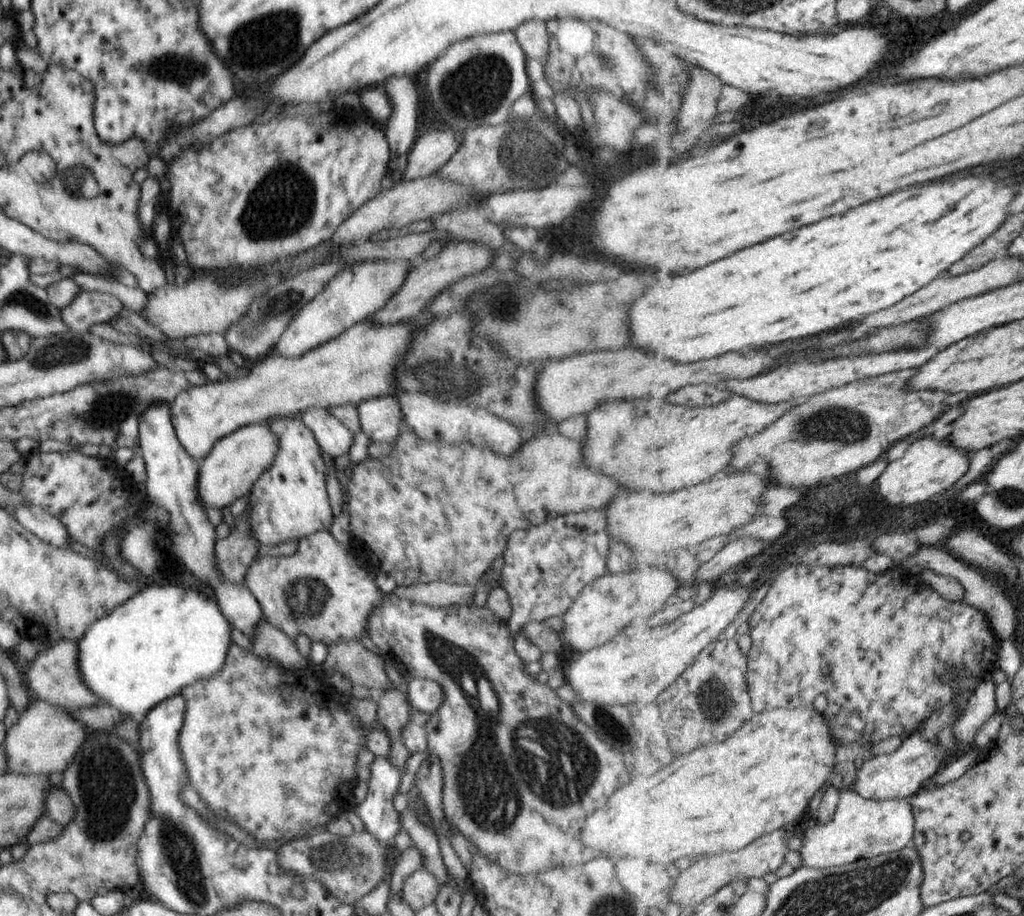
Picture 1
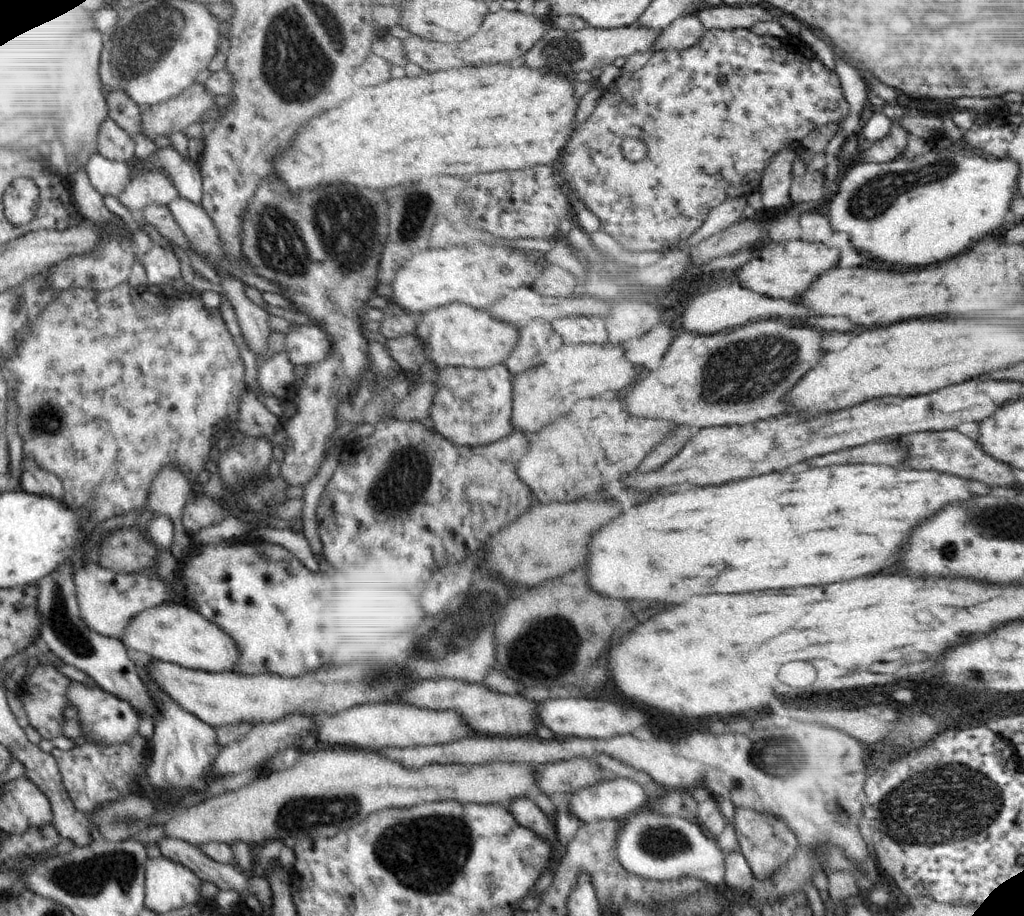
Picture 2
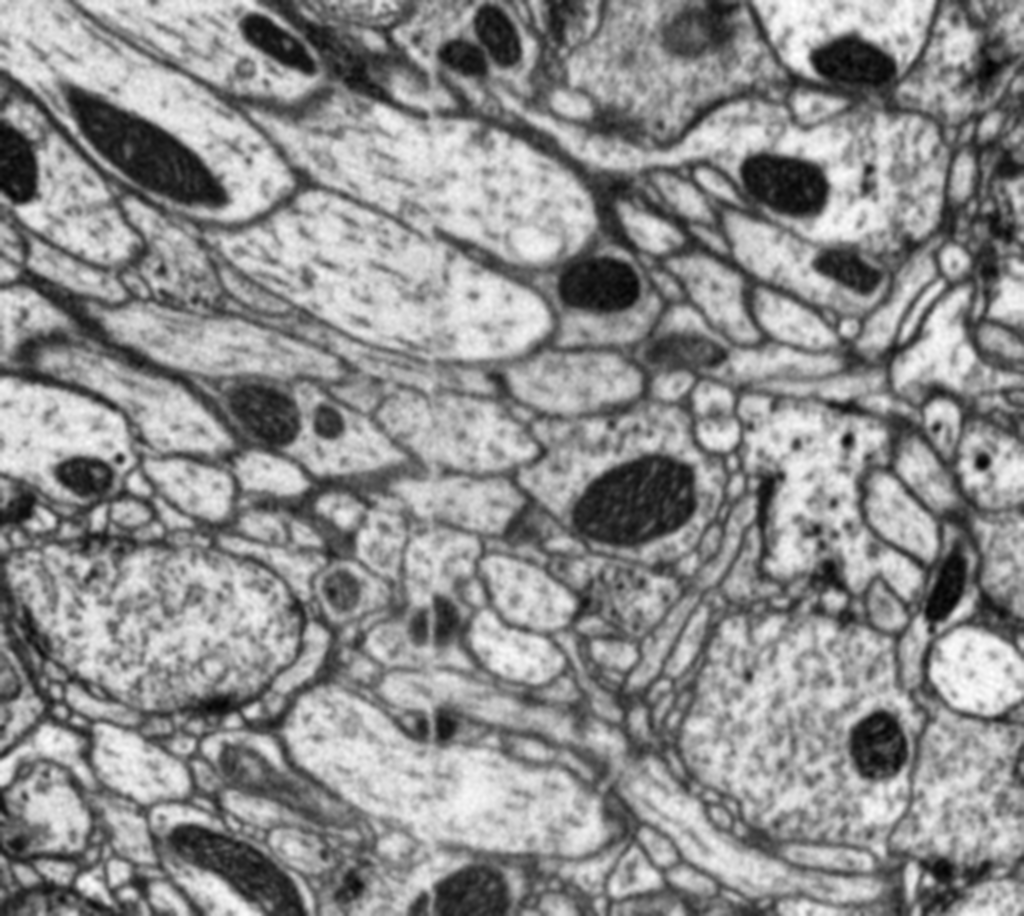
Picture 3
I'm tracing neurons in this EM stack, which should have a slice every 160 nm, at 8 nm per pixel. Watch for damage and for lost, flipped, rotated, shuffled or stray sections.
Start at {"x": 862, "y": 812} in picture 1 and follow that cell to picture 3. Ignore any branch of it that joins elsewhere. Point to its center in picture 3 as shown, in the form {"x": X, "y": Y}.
{"x": 126, "y": 763}

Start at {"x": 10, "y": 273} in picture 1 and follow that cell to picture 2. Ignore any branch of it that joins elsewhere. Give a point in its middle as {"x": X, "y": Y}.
{"x": 100, "y": 883}

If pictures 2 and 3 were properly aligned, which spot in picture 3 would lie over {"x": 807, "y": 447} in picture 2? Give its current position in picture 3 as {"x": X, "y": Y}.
{"x": 252, "y": 309}

